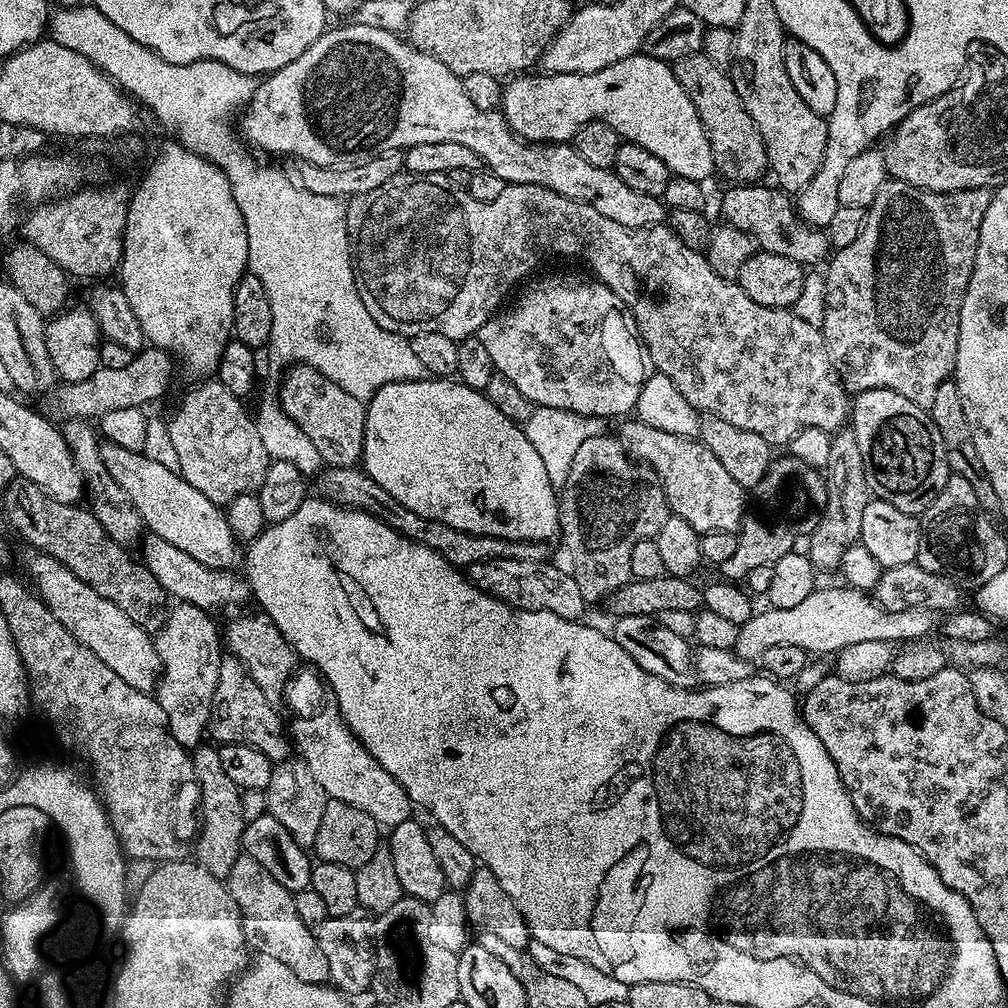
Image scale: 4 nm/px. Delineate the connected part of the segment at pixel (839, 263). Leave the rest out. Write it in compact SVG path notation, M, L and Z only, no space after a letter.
M891 178L885 180L882 190L878 190L878 198L874 198L874 202L864 213L864 225L858 238L854 238L850 246L839 249L826 264L825 318L822 331L826 350L830 354L830 362L834 362L834 370L838 370L845 392L855 394L885 388L894 390L894 394L902 394L902 398L910 398L914 406L925 410L931 409L938 386L942 386L942 382L949 380L956 371L962 298L966 294L966 286L970 286L970 274L974 270L974 258L978 254L982 218L986 218L986 206L990 206L991 201L992 192L987 188L967 188L957 192L931 192L925 188L910 186L901 180Z

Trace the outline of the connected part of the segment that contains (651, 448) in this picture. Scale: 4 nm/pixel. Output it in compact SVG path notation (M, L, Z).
M639 418L619 421L618 439L633 460L647 466L654 473L664 496L668 499L671 515L694 526L698 533L739 533L746 511L746 489L723 468L722 462L698 438L666 434L654 430Z

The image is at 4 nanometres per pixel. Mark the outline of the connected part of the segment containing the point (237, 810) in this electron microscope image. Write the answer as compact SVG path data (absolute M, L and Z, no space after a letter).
M197 747L190 756L191 775L196 775L193 776L195 783L200 785L198 807L204 811L204 825L200 828L197 844L194 844L194 856L206 870L210 870L215 876L227 878L230 874L230 866L234 866L234 862L242 854L246 823L240 805L242 792L234 786L234 782L230 782L226 770L222 770L222 758L219 751L215 747L204 747Z

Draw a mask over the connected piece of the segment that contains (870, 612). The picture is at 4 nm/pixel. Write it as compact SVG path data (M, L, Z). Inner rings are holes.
M839 586L817 587L798 606L789 608L765 607L765 612L753 611L751 618L740 625L734 651L747 660L759 661L760 655L773 646L802 646L810 654L832 652L839 654L854 642L920 642L932 627L938 624L937 613L926 606L887 612L867 591Z

